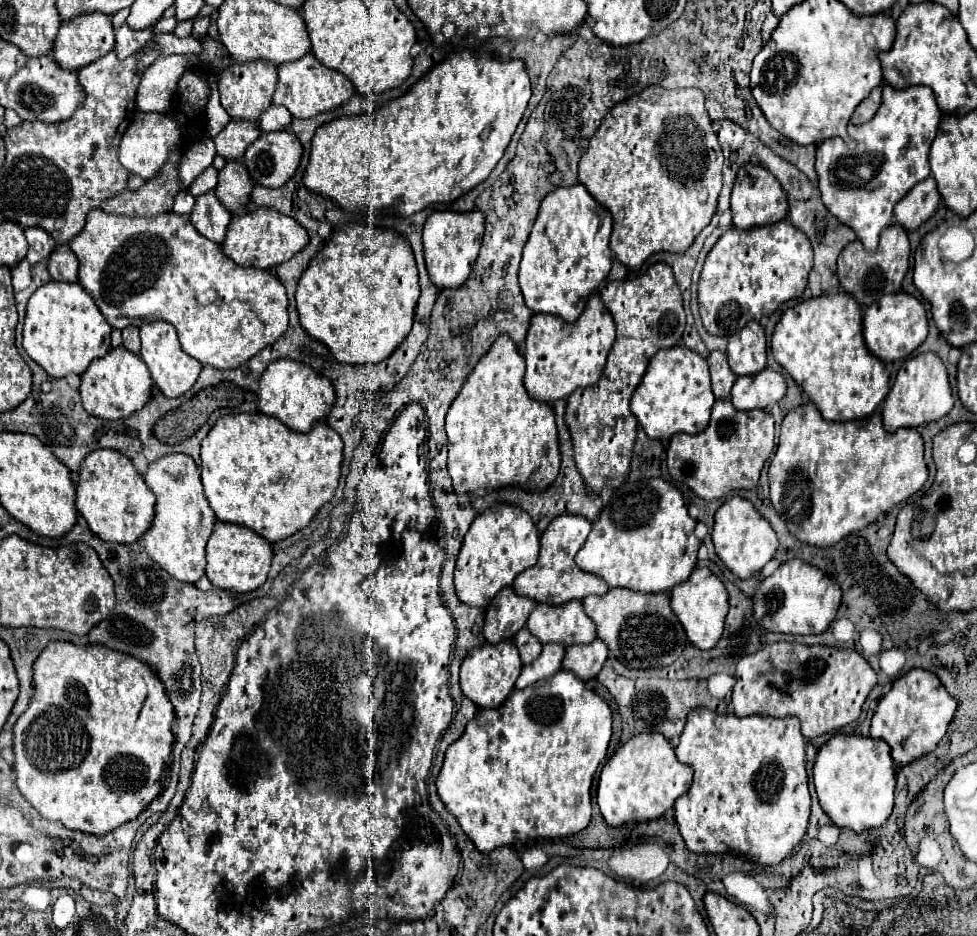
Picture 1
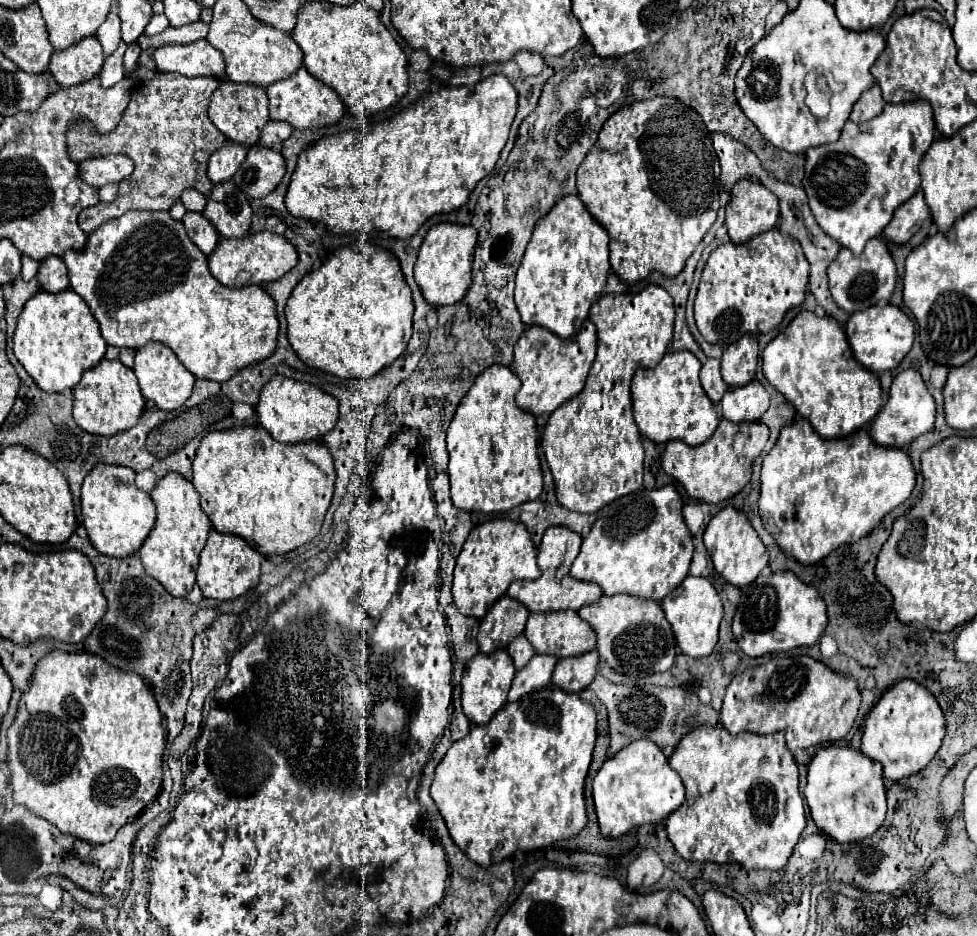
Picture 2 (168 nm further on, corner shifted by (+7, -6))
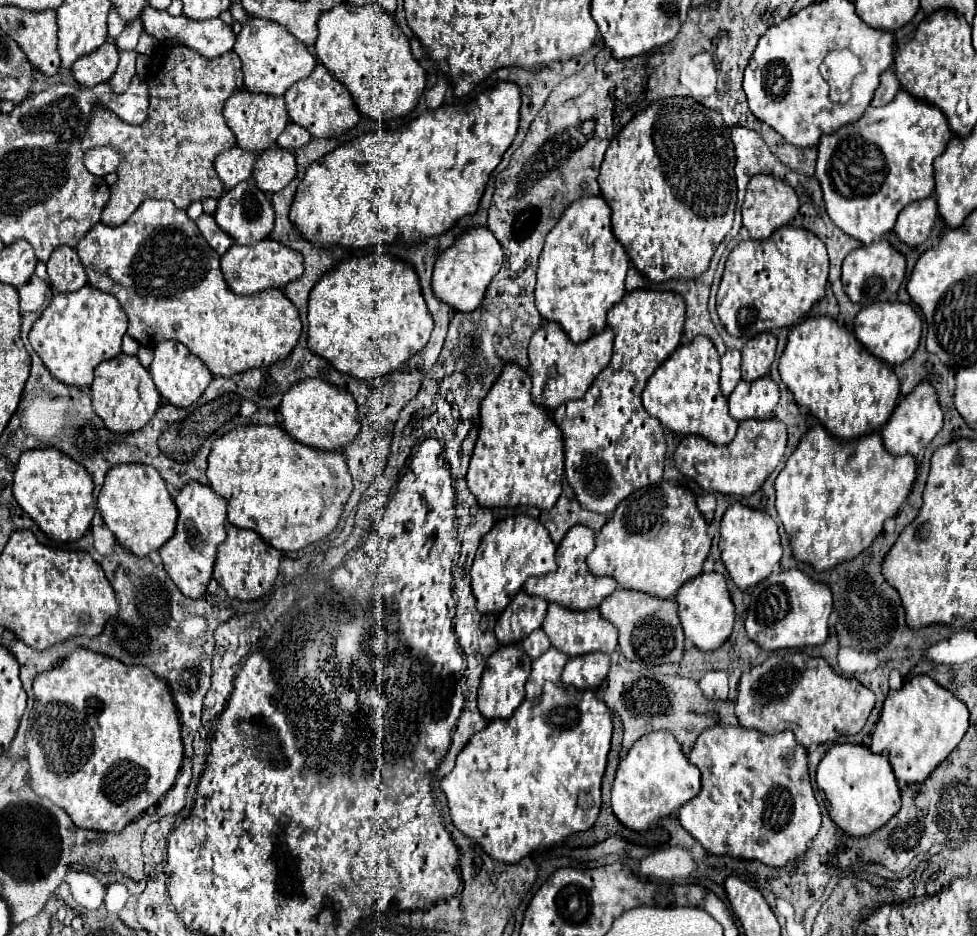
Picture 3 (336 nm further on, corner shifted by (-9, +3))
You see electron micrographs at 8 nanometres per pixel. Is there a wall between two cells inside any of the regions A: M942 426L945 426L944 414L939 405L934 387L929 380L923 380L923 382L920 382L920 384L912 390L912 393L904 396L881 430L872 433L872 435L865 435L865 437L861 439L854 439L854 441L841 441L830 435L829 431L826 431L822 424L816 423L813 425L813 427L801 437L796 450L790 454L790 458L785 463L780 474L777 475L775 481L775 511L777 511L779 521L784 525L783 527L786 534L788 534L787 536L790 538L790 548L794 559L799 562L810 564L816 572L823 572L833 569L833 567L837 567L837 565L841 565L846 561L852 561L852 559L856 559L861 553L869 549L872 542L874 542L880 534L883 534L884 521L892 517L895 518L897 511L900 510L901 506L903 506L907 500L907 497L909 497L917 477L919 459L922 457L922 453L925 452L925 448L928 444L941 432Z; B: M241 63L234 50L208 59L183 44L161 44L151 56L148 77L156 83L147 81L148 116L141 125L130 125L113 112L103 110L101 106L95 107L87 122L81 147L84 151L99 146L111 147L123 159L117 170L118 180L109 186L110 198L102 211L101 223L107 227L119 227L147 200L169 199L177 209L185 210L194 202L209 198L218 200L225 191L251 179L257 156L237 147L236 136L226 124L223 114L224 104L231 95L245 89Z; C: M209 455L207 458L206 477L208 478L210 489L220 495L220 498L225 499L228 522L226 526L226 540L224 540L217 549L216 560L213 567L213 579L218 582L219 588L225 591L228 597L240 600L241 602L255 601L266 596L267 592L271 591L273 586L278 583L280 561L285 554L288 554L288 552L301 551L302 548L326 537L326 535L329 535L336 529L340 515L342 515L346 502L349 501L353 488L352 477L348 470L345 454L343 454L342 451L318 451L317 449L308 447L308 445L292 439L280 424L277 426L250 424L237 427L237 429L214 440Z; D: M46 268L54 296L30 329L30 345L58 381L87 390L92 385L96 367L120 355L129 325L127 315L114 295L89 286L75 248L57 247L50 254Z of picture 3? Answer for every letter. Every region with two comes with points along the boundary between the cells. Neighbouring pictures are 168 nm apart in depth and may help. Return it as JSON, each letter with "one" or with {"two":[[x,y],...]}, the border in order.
{"A":{"two":[[879,432],[883,447],[890,454],[902,455],[909,453],[918,459]]},"B":{"two":[[236,146],[222,150],[213,160],[215,172],[224,191]]},"C":{"two":[[228,523],[240,528],[251,528],[265,542],[271,544],[283,555]]},"D":{"two":[[87,284],[71,292],[58,292],[54,294]]}}

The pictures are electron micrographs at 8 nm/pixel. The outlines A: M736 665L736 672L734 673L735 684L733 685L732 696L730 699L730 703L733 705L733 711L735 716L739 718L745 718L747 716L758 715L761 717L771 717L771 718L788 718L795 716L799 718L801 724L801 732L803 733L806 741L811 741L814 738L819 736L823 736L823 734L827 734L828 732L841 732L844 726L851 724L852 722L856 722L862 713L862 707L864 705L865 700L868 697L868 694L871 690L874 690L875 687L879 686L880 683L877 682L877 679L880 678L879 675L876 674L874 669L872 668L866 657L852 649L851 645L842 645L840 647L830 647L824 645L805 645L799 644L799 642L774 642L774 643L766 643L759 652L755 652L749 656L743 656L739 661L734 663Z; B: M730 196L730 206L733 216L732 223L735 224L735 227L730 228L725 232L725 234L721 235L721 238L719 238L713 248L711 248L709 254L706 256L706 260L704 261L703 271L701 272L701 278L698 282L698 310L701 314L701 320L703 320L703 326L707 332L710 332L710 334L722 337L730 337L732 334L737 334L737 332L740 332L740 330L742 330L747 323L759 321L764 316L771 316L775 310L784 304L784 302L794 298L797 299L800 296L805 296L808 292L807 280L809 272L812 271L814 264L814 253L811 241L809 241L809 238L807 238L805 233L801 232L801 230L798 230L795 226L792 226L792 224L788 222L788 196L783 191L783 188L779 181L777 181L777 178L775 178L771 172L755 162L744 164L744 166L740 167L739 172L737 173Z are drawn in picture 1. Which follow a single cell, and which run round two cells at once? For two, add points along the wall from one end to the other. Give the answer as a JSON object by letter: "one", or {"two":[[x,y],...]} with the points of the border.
{"A":"one","B":{"two":[[786,218],[767,225],[753,226],[747,229],[733,227]]}}

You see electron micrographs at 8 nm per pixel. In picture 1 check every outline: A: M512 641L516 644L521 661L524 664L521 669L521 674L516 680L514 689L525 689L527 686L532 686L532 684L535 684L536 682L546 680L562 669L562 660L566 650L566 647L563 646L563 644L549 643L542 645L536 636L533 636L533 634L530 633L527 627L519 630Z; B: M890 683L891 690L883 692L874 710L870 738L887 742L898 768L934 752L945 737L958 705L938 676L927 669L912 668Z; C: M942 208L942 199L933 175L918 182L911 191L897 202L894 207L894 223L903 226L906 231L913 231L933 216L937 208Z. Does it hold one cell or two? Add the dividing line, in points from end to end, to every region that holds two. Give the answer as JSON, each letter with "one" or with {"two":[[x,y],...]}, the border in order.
{"A":{"two":[[543,645],[538,655],[529,664],[524,665]]},"B":"one","C":"one"}

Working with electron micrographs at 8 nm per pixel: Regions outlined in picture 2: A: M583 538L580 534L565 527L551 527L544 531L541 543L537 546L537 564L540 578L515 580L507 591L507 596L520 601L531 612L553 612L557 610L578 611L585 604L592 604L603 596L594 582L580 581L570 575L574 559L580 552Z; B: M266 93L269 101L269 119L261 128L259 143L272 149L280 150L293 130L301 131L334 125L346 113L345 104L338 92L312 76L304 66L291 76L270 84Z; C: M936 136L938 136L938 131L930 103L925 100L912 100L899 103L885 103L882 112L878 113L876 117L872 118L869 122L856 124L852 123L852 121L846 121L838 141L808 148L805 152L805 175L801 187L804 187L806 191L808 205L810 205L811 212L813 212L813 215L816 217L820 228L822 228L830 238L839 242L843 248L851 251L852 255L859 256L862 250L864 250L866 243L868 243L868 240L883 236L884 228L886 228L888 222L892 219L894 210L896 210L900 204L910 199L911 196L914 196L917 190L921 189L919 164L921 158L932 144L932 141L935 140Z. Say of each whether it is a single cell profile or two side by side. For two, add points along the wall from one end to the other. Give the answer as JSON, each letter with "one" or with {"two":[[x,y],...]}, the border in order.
{"A":"one","B":{"two":[[269,119],[285,121],[293,129]]},"C":"one"}

